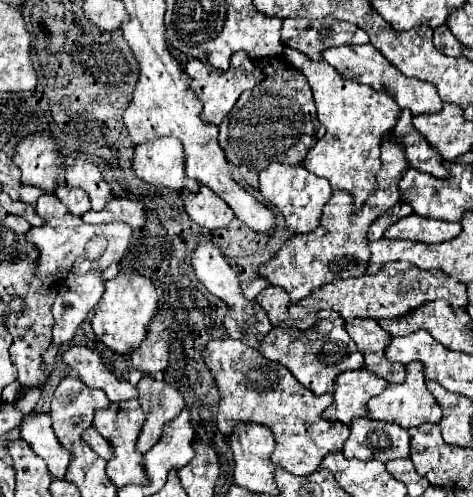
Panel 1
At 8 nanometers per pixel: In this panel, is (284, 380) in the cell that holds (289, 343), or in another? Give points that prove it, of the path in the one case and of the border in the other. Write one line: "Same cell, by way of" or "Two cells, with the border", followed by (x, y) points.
Two cells, with the border (258, 349), (258, 352), (265, 359), (280, 363), (289, 369), (297, 378), (297, 381), (315, 395), (332, 394)

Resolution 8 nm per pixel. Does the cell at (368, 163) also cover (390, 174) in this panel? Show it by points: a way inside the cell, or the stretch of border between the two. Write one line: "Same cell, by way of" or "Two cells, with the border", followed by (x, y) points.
Two cells, with the border (333, 192), (346, 191), (353, 198), (353, 209), (361, 209), (363, 203), (378, 189), (376, 176), (382, 167), (380, 148), (383, 137), (388, 133)

